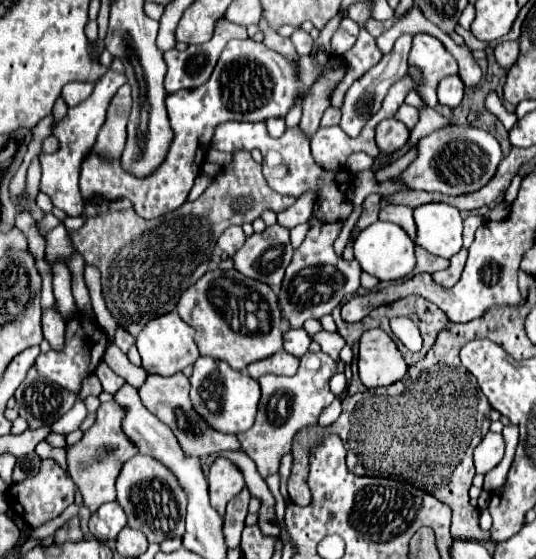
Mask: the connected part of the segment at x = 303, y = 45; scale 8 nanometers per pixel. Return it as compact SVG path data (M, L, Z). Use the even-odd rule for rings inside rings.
M295 29L295 33L291 35L291 41L293 41L293 45L295 45L295 49L297 49L299 55L305 55L305 53L309 53L313 49L313 39L303 29Z

